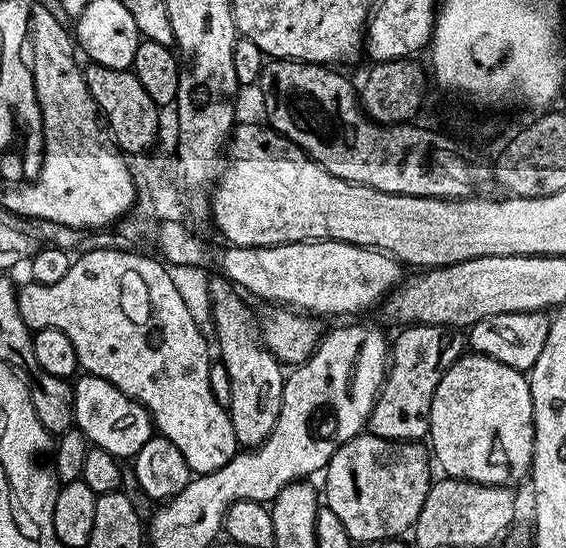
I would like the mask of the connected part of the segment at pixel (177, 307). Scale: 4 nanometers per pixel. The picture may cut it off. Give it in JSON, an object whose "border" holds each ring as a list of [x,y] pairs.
{"border":[[[95,246],[83,251],[79,255],[82,257],[71,263],[68,274],[64,274],[60,282],[26,282],[18,288],[20,318],[24,318],[31,330],[60,330],[60,334],[65,334],[72,346],[76,346],[78,363],[89,375],[110,380],[112,386],[139,400],[154,419],[157,435],[168,438],[168,442],[184,454],[184,462],[188,462],[191,473],[203,476],[215,472],[220,466],[228,466],[230,459],[238,455],[240,445],[232,430],[228,409],[220,406],[212,394],[211,345],[210,348],[206,345],[181,290],[174,285],[171,269],[161,259],[153,260],[150,254],[133,251]]]}

